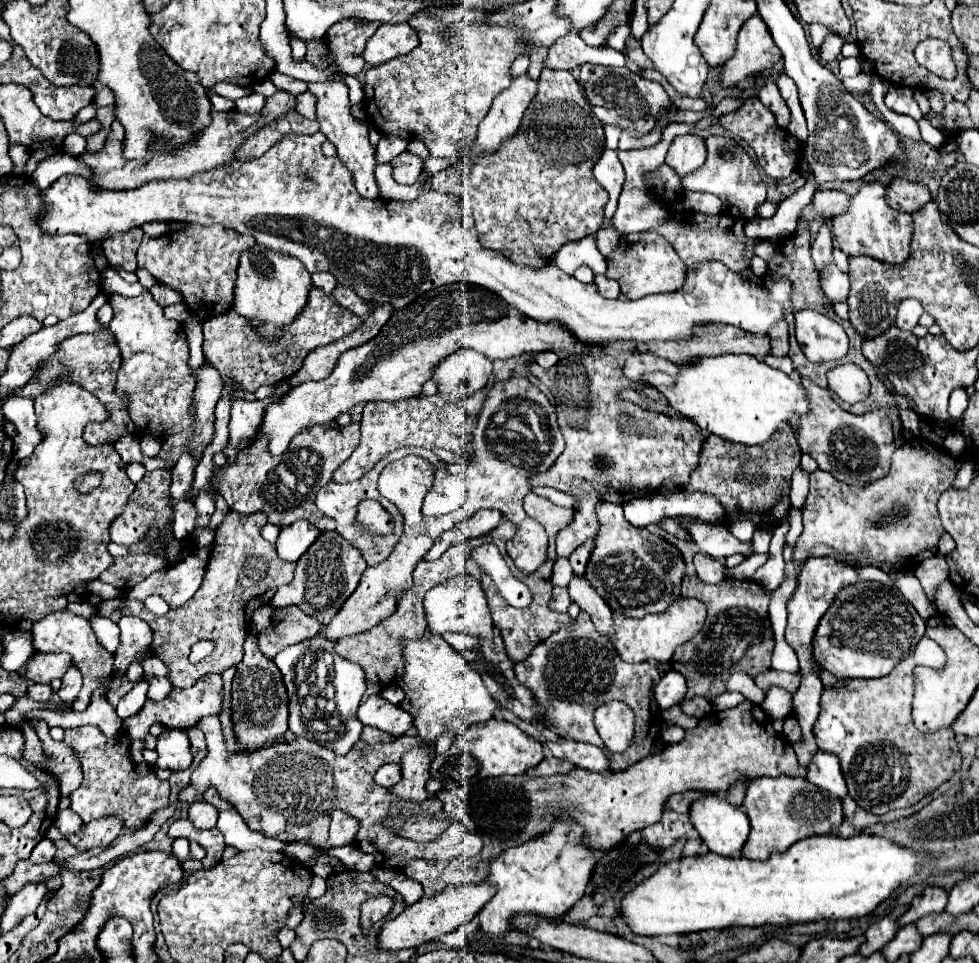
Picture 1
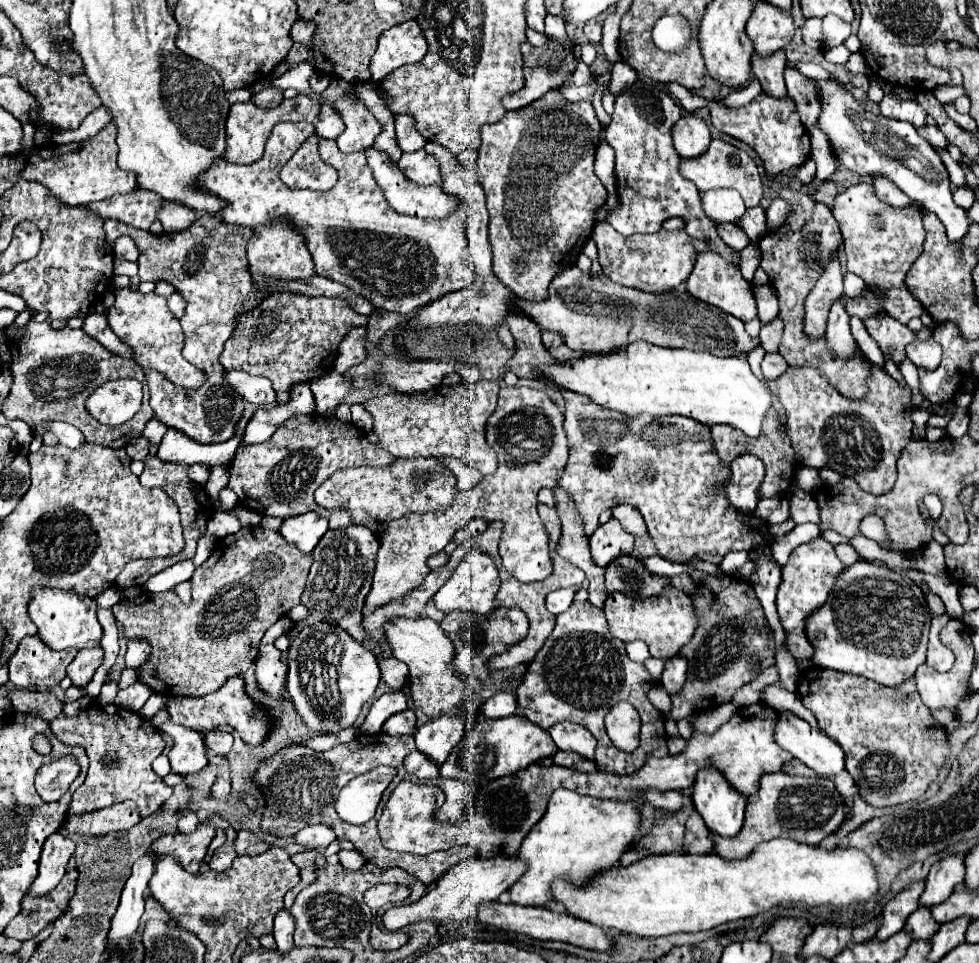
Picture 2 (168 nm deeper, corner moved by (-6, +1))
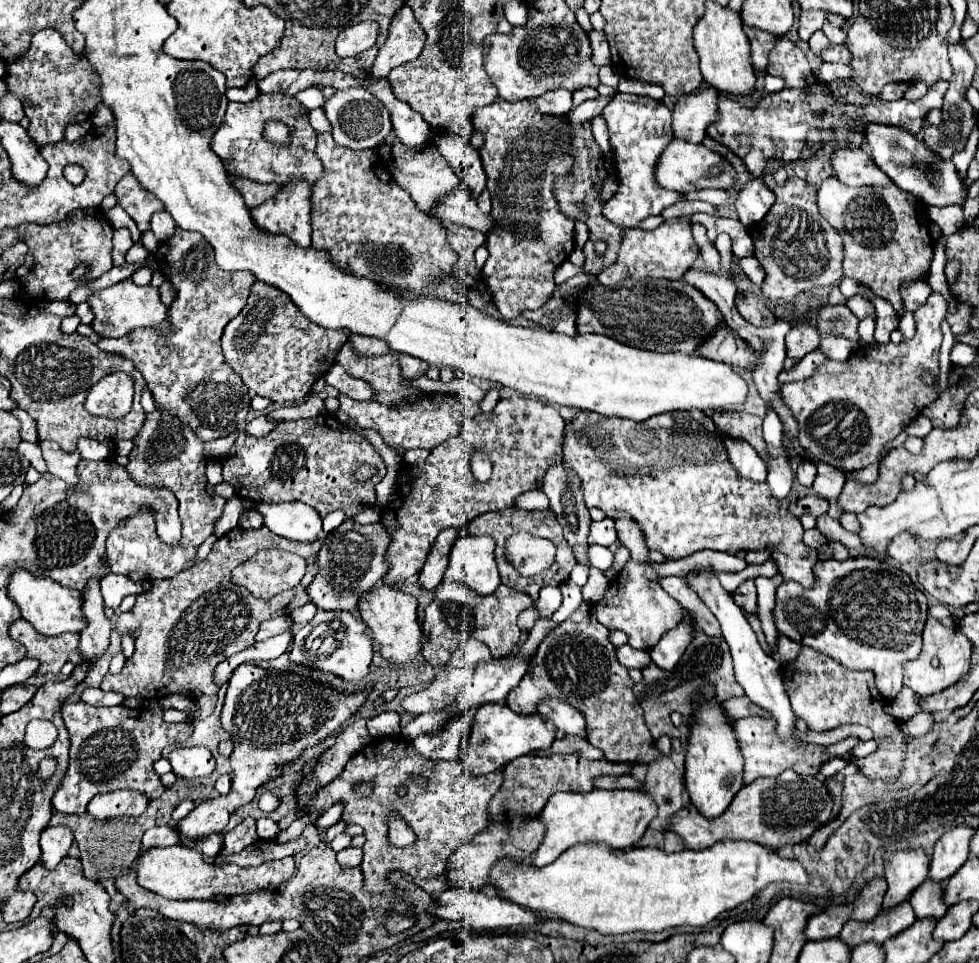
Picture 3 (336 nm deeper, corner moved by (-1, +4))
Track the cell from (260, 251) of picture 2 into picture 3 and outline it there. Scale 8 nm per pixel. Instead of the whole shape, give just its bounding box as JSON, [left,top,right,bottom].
[251,180,313,246]

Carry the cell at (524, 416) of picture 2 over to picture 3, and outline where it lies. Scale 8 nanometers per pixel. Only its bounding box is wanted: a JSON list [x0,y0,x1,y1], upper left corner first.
[383,396,565,584]

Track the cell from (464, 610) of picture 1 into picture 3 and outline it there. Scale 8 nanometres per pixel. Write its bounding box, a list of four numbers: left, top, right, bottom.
[445,536,501,596]

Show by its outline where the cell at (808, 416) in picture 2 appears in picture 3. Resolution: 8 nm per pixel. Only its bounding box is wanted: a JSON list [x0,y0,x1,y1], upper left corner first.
[781,292,947,470]

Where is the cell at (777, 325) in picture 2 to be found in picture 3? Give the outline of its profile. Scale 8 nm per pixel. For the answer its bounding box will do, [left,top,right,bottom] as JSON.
[735,292,777,326]

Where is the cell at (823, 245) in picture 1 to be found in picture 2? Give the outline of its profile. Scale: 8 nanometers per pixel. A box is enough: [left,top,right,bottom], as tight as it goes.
[804,251,842,339]

